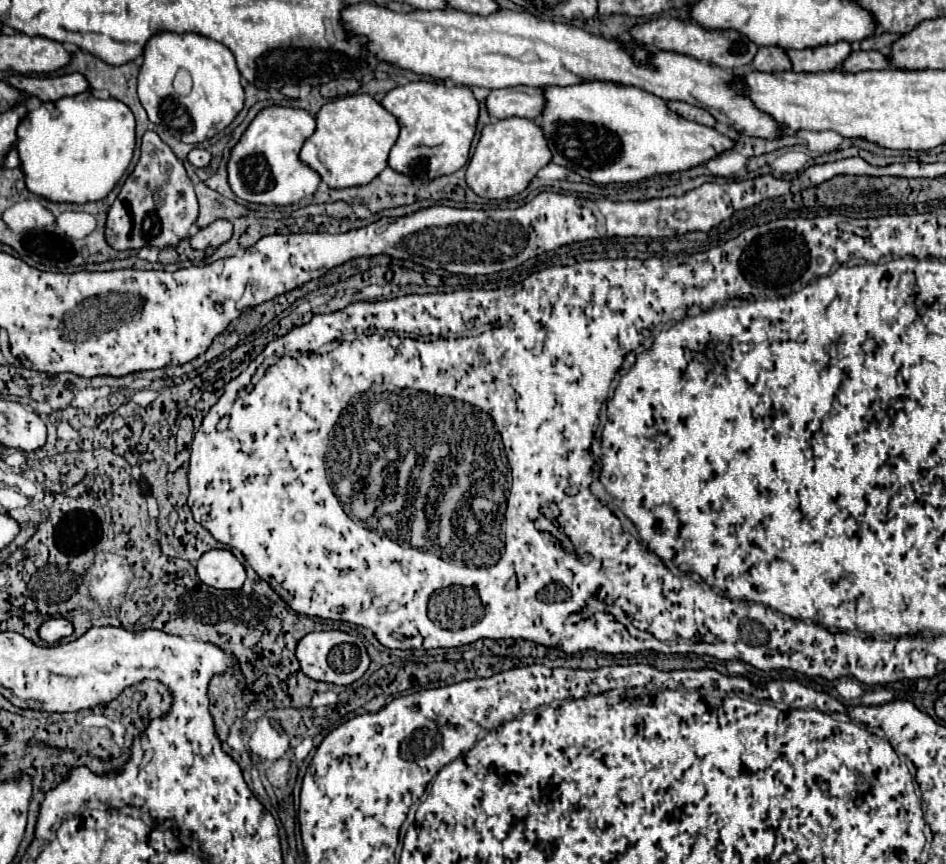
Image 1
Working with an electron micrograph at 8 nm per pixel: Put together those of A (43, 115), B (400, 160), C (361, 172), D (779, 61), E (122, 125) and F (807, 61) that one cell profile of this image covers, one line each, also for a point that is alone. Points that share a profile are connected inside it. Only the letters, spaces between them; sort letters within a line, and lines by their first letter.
A E
B
C
D
F

